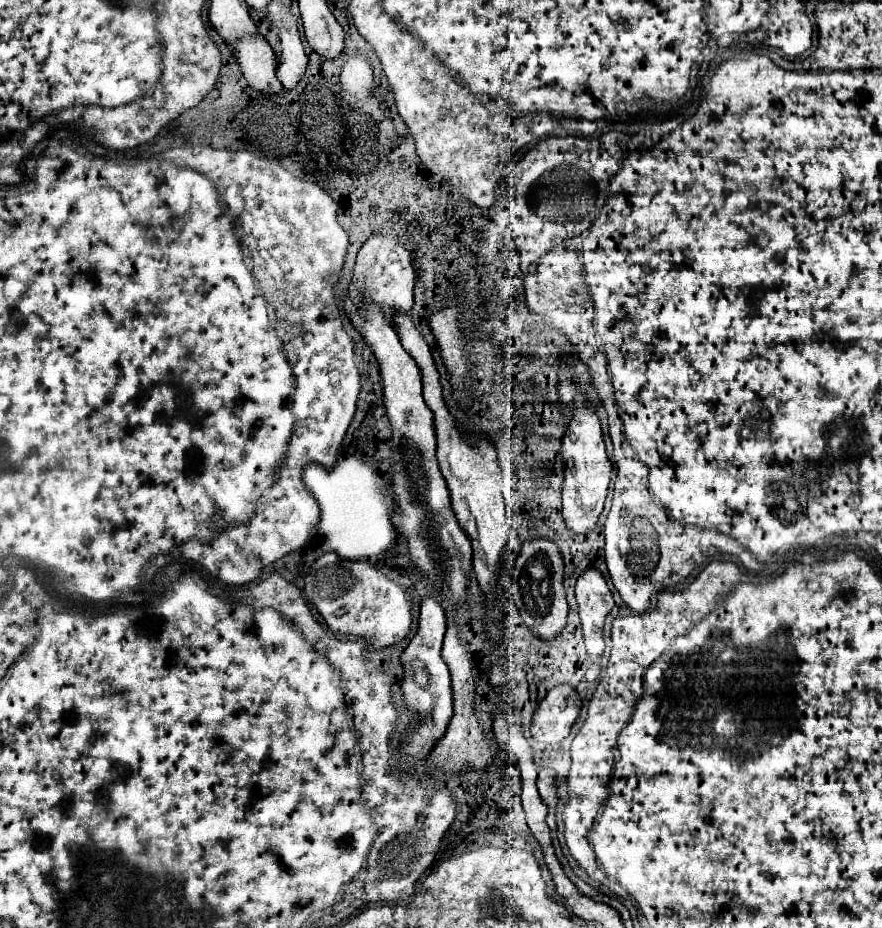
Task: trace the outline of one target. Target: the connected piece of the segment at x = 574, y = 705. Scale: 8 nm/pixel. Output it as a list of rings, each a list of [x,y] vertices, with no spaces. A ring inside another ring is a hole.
[[[561,685],[547,693],[547,697],[539,703],[533,723],[531,723],[531,737],[537,743],[555,745],[563,741],[573,727],[575,719],[579,717],[581,697],[575,689]]]

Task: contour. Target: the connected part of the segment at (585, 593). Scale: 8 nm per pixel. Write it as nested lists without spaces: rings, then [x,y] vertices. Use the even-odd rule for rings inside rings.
[[[587,569],[579,579],[577,579],[577,585],[575,585],[575,597],[577,597],[577,605],[579,605],[579,617],[581,617],[581,627],[583,627],[583,641],[585,641],[585,647],[587,647],[587,653],[589,649],[605,649],[605,643],[603,643],[603,625],[605,625],[605,617],[609,615],[609,611],[613,609],[615,601],[613,601],[613,595],[607,587],[607,581],[603,579],[603,575],[597,571],[597,569]]]

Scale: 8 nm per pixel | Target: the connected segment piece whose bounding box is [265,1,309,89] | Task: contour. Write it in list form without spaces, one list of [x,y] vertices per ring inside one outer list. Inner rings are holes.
[[[271,1],[267,7],[265,17],[269,21],[273,21],[279,27],[281,33],[281,57],[279,57],[279,69],[277,69],[277,77],[283,83],[285,89],[293,89],[305,75],[307,69],[307,53],[303,49],[301,37],[297,33],[297,25],[295,19],[291,15],[291,11],[283,5],[279,5],[277,1]]]

